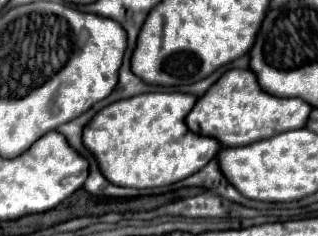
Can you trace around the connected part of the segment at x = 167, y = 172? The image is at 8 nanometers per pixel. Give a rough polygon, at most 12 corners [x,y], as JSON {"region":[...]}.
{"region":[[197,97],[103,107],[83,145],[119,187],[177,183],[221,143],[187,131]]}

